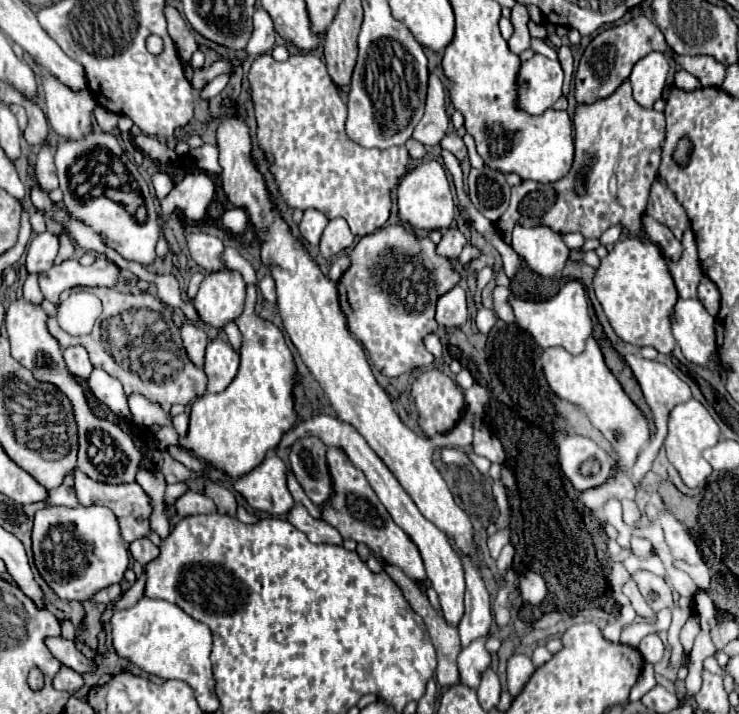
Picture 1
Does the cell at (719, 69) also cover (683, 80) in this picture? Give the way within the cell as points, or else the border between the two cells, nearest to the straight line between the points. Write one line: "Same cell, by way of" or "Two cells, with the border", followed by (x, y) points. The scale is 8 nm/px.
Two cells, with the border (680, 69), (686, 70), (687, 72), (693, 74), (693, 76), (695, 76), (695, 78), (699, 80), (702, 87)

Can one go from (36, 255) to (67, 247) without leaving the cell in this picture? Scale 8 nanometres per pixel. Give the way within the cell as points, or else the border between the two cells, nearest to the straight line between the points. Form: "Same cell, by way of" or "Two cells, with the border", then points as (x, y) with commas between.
Two cells, with the border (54, 265), (54, 259), (57, 257), (60, 248), (58, 236)

